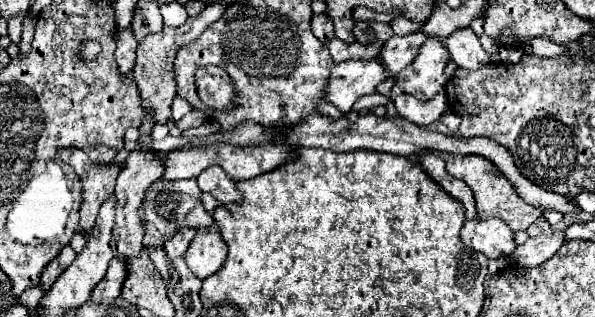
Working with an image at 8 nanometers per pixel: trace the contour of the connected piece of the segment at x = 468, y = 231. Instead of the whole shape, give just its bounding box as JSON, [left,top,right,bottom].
[460,219,516,259]

